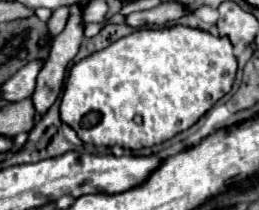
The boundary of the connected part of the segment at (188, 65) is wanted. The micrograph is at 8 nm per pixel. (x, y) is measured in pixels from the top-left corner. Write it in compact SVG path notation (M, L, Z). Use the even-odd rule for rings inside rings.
M184 25L140 29L92 53L70 69L60 117L88 145L152 147L192 127L230 91L234 75L236 57L230 39ZM136 115L142 115L142 125L136 125Z

